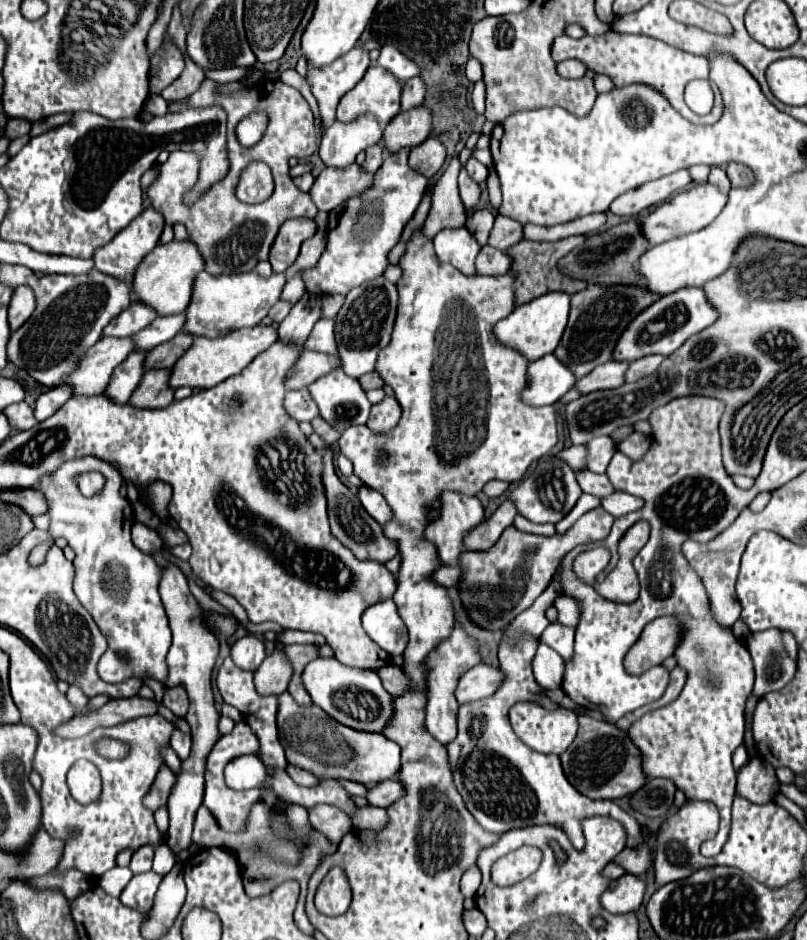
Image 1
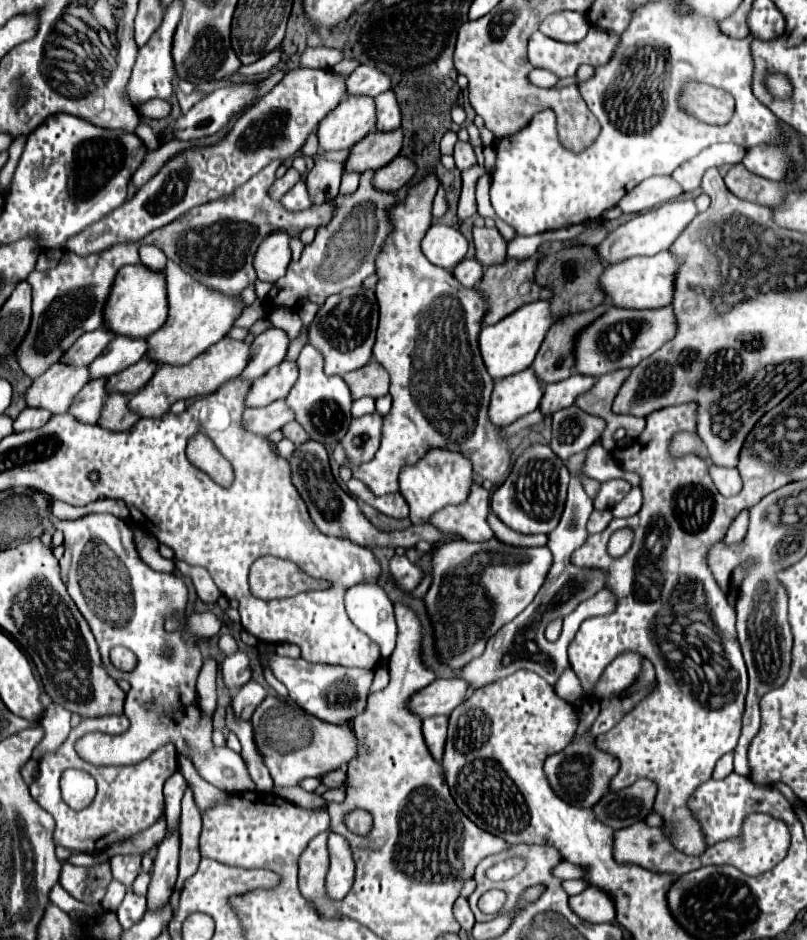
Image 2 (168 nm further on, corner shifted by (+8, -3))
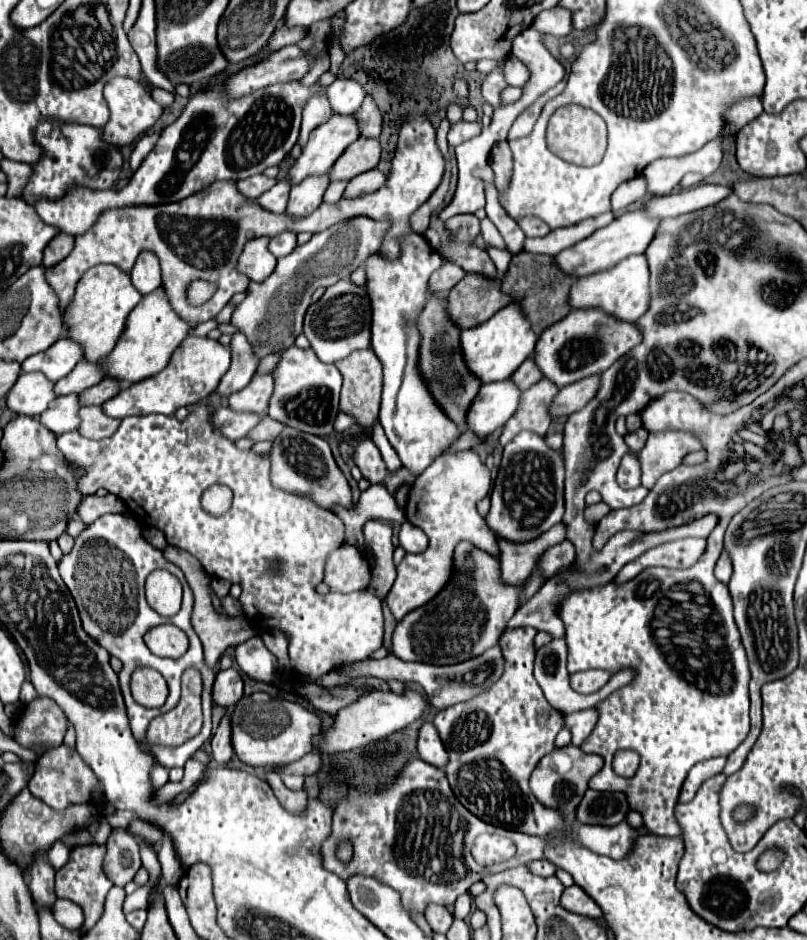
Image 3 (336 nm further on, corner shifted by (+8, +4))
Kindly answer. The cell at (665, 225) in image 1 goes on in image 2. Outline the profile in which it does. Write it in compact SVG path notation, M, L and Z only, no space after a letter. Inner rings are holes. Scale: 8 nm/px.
M690 199L664 203L658 209L640 213L640 215L632 217L630 221L618 225L614 231L610 231L606 235L606 239L602 243L596 245L596 253L598 253L600 261L604 261L606 265L614 265L614 263L620 263L624 259L636 257L636 255L656 255L660 251L666 251L676 241L676 237L686 229L686 225L696 217L696 213L698 211Z

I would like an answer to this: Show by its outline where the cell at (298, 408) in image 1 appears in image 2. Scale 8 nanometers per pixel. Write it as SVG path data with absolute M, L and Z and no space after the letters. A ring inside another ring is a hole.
M282 399L270 403L268 407L244 411L244 429L248 429L250 433L270 435L272 431L278 431L288 421L294 421L294 415Z

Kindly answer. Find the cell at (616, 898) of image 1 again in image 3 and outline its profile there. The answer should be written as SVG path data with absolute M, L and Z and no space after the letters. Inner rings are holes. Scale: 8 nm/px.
M576 884L564 890L560 904L566 910L572 910L574 914L582 914L582 916L588 916L588 918L602 918L600 906Z

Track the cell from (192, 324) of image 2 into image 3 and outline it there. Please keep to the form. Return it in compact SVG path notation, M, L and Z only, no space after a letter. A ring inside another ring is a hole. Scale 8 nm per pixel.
M162 286L156 288L128 316L128 330L124 330L124 338L120 338L120 342L108 356L108 376L120 378L126 384L134 384L158 374L168 366L172 354L176 352L176 348L180 348L192 328L194 324L174 312L166 290Z

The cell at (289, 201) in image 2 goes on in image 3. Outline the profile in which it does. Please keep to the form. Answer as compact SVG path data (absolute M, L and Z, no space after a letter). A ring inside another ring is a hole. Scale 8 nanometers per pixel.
M288 178L280 180L274 188L270 188L268 192L264 192L258 200L260 200L260 206L264 206L266 210L270 212L284 212L286 206L288 206L288 196L290 196L290 188L292 188L292 182L288 182Z

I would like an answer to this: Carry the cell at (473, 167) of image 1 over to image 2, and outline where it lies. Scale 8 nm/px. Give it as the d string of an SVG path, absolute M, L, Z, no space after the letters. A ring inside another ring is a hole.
M458 141L456 147L454 147L454 161L456 161L456 167L462 171L462 169L468 169L470 165L476 163L476 155L474 155L474 149L468 141Z

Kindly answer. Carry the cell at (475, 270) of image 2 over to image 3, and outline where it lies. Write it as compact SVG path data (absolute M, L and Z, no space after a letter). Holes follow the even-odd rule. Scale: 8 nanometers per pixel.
M444 262L440 266L440 270L436 270L430 278L430 284L428 284L428 290L434 290L434 292L448 292L450 288L454 288L462 278L466 276L466 272L454 264L454 262Z

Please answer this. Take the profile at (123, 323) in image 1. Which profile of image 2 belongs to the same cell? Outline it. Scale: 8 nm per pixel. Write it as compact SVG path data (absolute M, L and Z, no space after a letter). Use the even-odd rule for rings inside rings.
M100 327L100 329L92 331L92 333L84 333L84 337L80 337L72 345L72 349L68 349L68 353L64 353L64 357L60 357L60 363L88 365L104 351L104 347L112 339L114 339L114 333L110 333L106 327Z

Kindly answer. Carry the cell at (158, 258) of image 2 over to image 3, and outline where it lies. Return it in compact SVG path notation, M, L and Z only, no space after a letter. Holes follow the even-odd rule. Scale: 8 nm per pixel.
M144 250L134 268L132 268L132 282L142 294L150 294L156 290L156 286L162 286L162 274L160 274L160 260L154 252Z

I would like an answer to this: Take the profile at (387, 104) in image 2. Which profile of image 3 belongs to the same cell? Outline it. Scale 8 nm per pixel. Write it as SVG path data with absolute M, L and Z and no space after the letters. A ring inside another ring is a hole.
M366 96L364 104L356 112L356 118L360 118L360 136L366 138L378 138L382 132L382 114L378 104L372 96Z

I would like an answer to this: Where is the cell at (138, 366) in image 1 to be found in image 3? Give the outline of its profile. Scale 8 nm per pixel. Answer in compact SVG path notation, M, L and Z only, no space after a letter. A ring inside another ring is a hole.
M78 394L60 396L56 398L56 402L52 402L52 406L48 406L44 414L40 414L40 422L44 422L44 426L48 426L48 430L52 430L54 434L64 434L80 426L78 410L80 410Z

